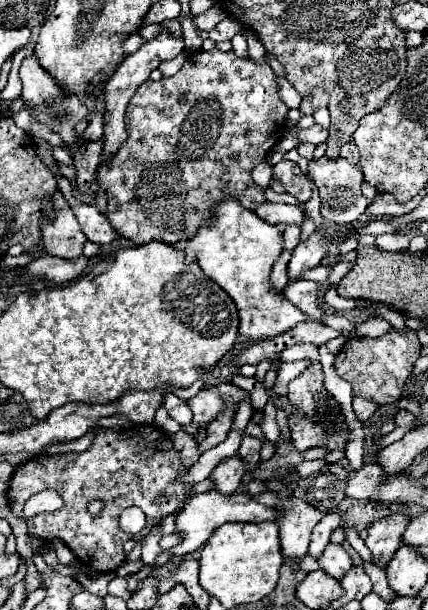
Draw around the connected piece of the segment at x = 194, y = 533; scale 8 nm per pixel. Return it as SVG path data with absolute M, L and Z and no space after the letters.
M208 491L202 495L192 497L186 507L178 513L176 519L176 529L184 531L184 545L186 545L186 553L192 553L196 549L200 549L210 535L224 523L228 521L250 521L250 523L262 523L262 521L276 521L280 517L280 511L276 511L274 507L266 507L260 505L254 497L244 495L244 493L234 493L234 495L222 495L220 491Z

